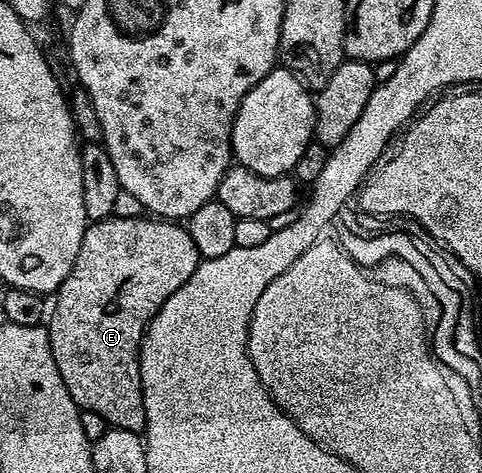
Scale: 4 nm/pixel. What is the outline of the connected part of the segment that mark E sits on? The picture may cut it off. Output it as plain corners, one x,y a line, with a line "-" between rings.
110,216
101,221
90,221
85,227
83,244
79,248
79,256
75,256
75,264
63,280
55,295
55,301
52,303
51,313
47,318
47,329
49,339
51,340
51,356
55,356
55,365
59,367
59,376
63,376
63,384
67,384
67,392
71,392
71,400
81,410
90,410
99,412
103,420
110,427
127,429
129,432
141,434
145,429
145,409
143,408
143,392
141,391
141,342
145,338
145,329
149,326
149,321
163,308
167,296
171,292
179,292
187,280
195,272
197,263
202,261
200,252
195,248
195,240
191,240
188,229
184,225
178,224
173,220
162,220
156,216
142,216
140,218
118,218

